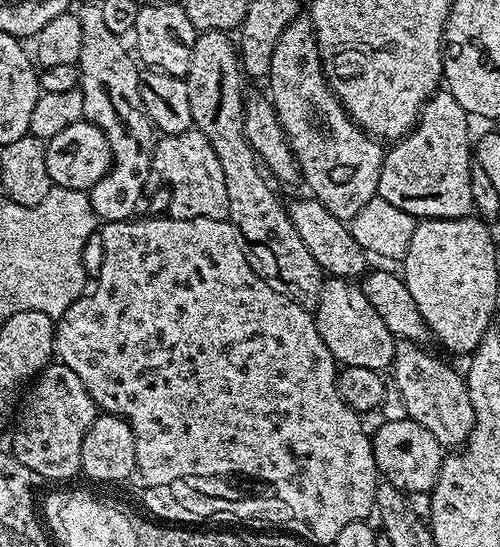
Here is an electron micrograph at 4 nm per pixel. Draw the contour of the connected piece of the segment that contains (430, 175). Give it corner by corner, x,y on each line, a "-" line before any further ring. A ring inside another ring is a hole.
436,92
424,106
415,130
386,149
378,196
397,206
397,210
424,220
456,220
472,215
473,190
469,190
469,178
473,135
467,120
469,114
451,92

